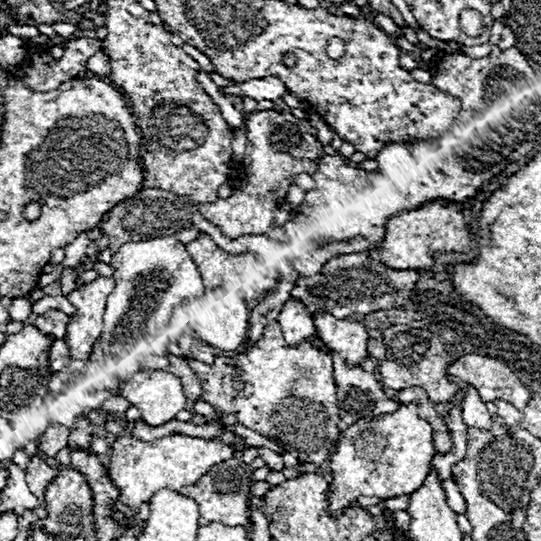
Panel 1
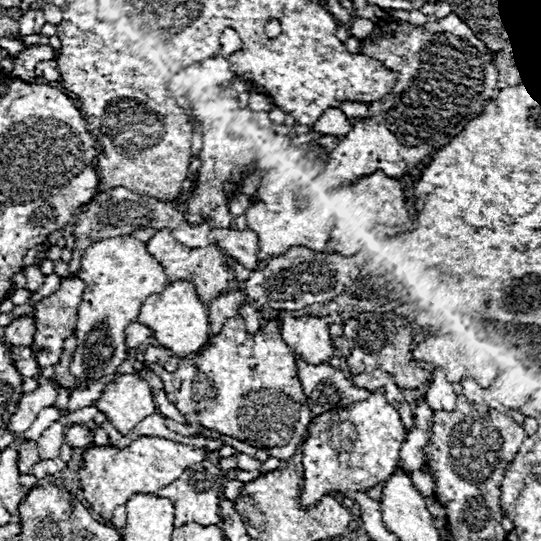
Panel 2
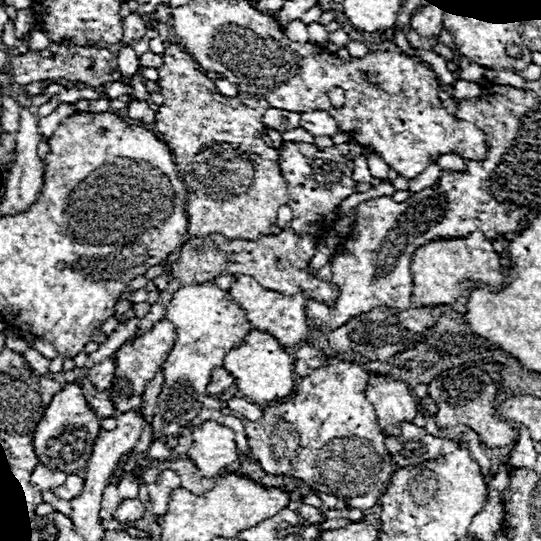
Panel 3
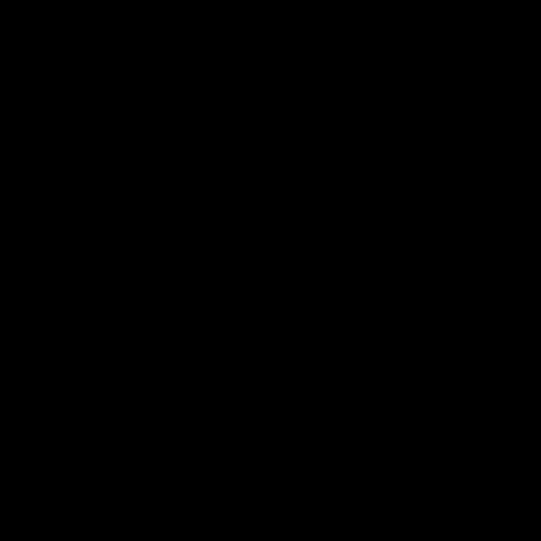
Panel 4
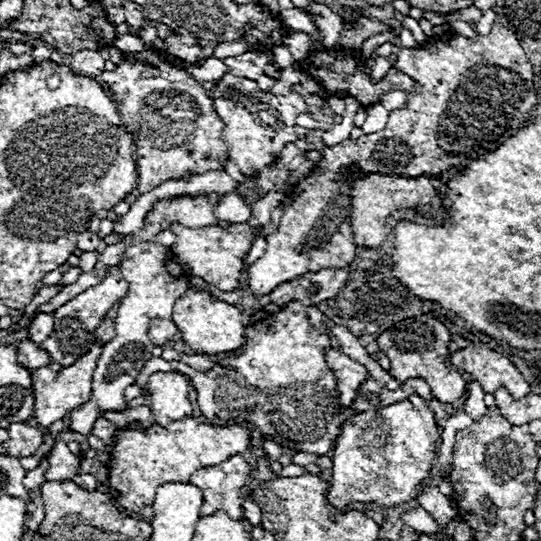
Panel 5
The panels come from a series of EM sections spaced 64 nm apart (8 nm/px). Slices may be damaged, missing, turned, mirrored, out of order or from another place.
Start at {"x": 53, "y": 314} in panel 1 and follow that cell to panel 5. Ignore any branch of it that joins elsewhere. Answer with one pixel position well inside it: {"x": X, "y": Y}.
{"x": 43, "y": 327}

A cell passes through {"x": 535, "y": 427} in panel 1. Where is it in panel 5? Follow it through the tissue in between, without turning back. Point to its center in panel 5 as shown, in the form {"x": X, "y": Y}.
{"x": 535, "y": 407}

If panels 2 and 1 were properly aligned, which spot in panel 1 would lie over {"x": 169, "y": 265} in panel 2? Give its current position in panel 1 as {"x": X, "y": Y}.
{"x": 202, "y": 268}

